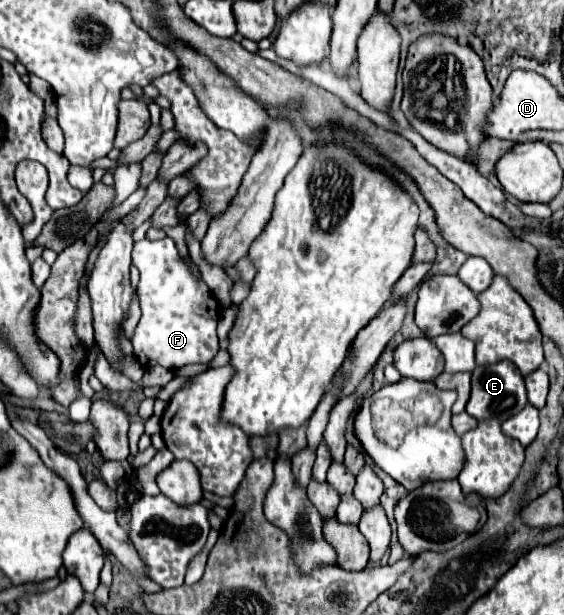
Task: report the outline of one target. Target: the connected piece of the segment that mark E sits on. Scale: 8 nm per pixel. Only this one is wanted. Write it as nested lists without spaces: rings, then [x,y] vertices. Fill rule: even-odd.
[[[502,360],[492,366],[476,366],[472,370],[472,396],[466,404],[466,412],[478,420],[496,418],[498,422],[504,422],[518,414],[528,404],[526,398],[526,386],[520,370],[510,362]]]

